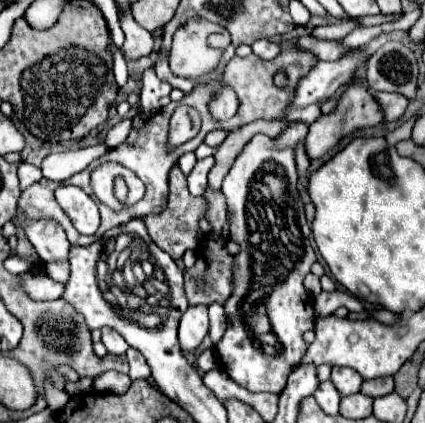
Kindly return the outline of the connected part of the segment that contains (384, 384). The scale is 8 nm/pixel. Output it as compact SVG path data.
M381 377L381 379L371 379L371 381L363 381L361 393L375 397L383 397L393 393L393 377Z

